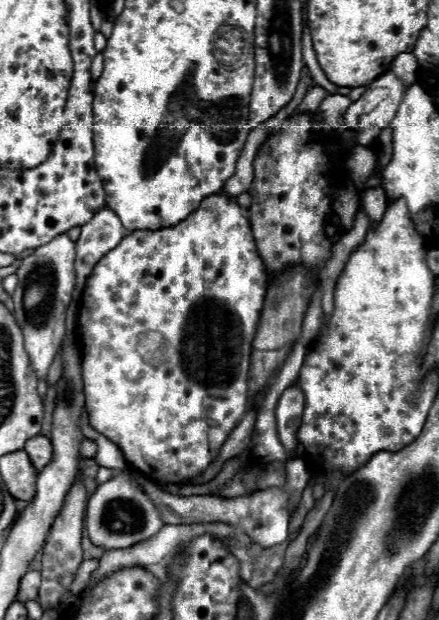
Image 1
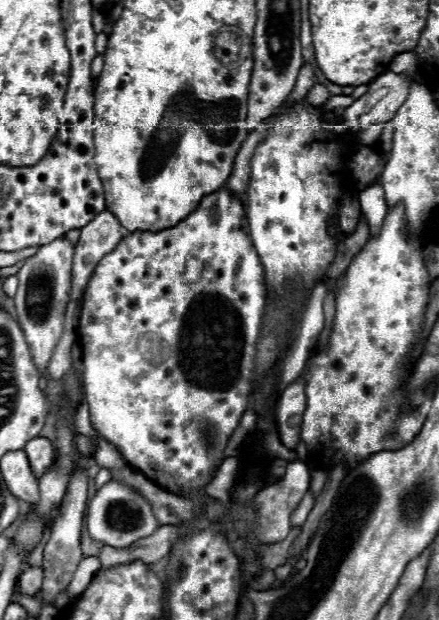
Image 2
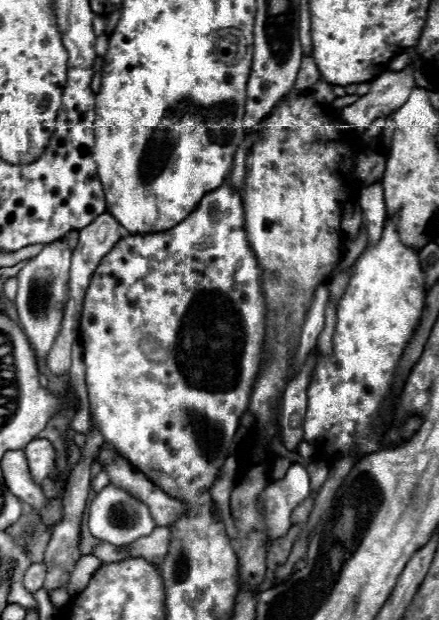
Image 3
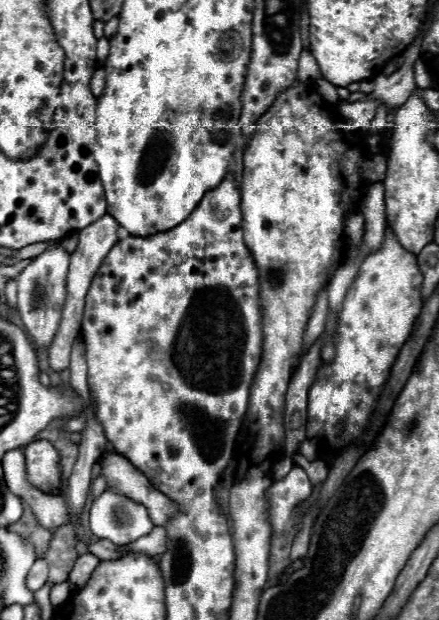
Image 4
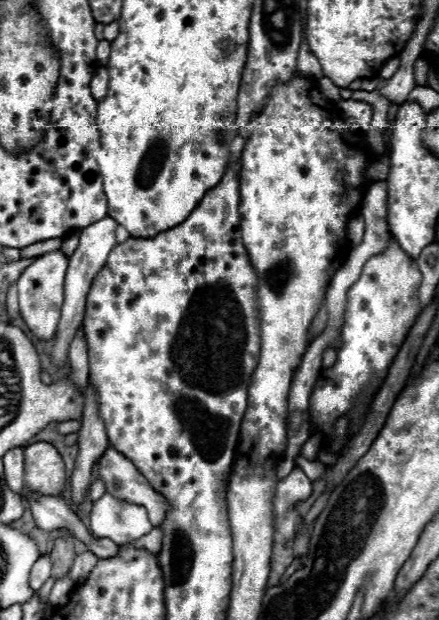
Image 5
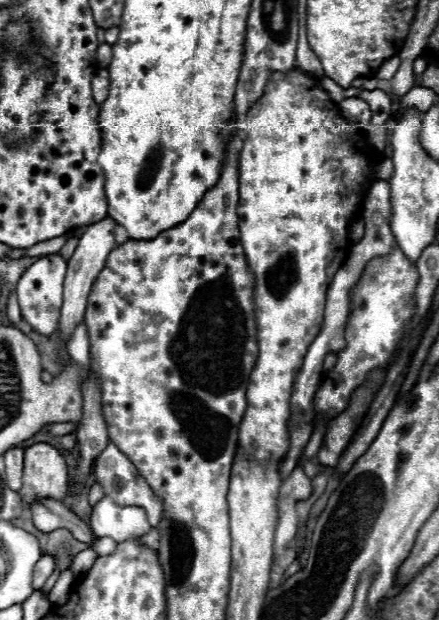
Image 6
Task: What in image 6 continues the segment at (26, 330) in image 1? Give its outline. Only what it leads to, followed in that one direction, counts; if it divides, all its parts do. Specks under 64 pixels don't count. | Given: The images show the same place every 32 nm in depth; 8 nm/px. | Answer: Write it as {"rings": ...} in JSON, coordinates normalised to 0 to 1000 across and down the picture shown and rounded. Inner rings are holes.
{"rings":[[[114,410],[91,419],[82,419],[41,452],[36,477],[50,500],[50,513],[91,539],[118,539],[132,529],[137,516],[137,497],[141,497],[141,458],[150,445],[150,423],[137,416],[137,410]]]}

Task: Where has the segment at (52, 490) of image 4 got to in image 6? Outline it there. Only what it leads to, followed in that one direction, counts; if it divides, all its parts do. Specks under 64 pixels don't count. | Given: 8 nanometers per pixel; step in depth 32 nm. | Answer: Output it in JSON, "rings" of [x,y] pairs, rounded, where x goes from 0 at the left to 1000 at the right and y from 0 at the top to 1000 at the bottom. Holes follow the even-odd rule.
{"rings":[[[87,713],[55,726],[50,787],[41,800],[59,813],[77,813],[96,803],[146,810],[159,790],[159,768],[146,735],[114,716]]]}

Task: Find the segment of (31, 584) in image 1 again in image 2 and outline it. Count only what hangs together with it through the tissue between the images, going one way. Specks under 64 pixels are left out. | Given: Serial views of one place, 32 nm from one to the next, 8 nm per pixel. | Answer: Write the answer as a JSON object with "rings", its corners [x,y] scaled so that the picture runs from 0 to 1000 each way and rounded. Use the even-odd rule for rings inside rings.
{"rings":[[[68,913],[46,932],[46,945],[59,958],[77,961],[96,948],[96,935],[100,935],[100,919],[91,913]]]}

